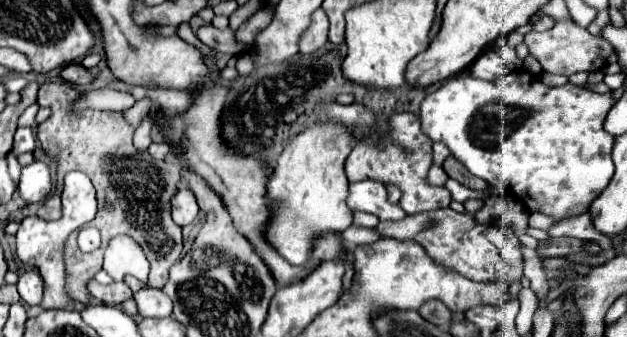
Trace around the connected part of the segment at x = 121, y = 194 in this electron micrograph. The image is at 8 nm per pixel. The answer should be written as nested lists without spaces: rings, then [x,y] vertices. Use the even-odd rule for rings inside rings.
[[[42,83],[36,95],[40,107],[50,107],[52,115],[38,125],[36,137],[48,157],[56,161],[58,187],[54,195],[62,193],[62,179],[68,171],[86,173],[96,187],[98,213],[92,221],[100,229],[102,245],[92,253],[82,253],[76,245],[76,231],[68,237],[64,245],[64,265],[66,265],[66,289],[68,295],[80,303],[88,303],[86,283],[100,271],[102,255],[108,241],[114,235],[130,235],[142,247],[150,261],[150,287],[162,289],[168,281],[168,271],[182,251],[182,231],[170,217],[170,199],[180,183],[180,165],[176,161],[156,161],[150,155],[142,155],[134,143],[134,129],[124,121],[118,111],[94,111],[86,109],[80,113],[70,113],[68,105],[78,97],[78,91],[70,83]],[[130,213],[148,213],[144,225],[130,221]]]

